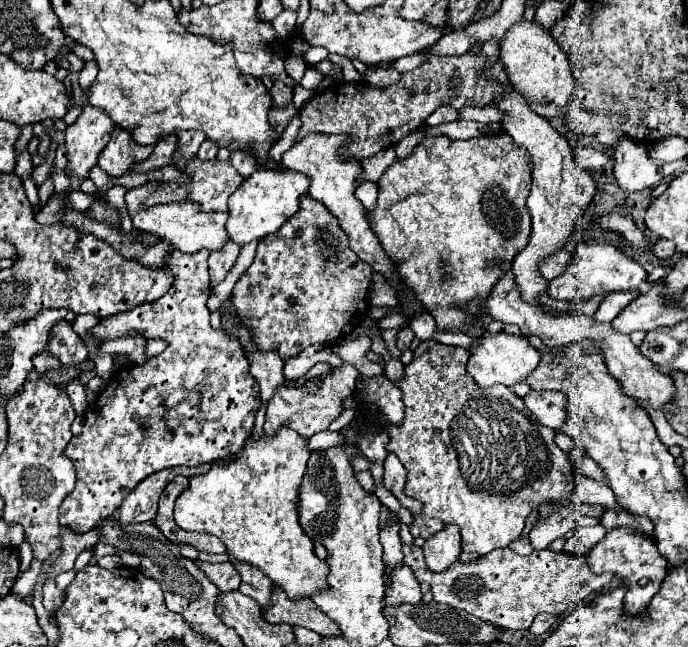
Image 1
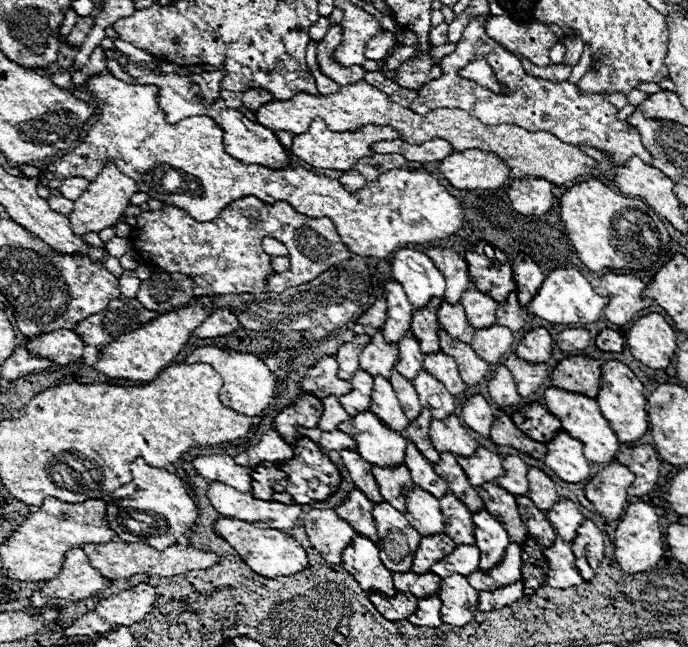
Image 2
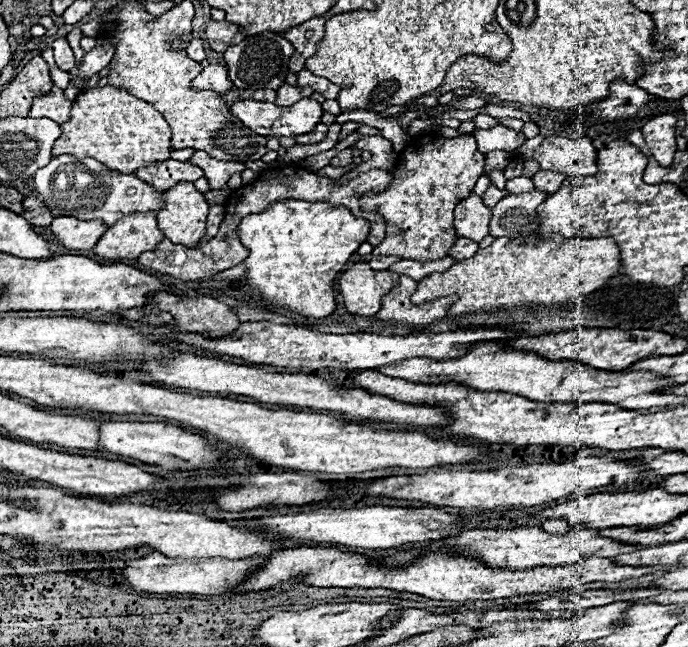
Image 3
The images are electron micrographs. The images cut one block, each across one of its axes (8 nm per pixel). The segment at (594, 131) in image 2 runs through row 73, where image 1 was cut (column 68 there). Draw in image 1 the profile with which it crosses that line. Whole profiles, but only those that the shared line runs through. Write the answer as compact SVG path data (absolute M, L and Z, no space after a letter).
M172 250L170 252L170 258L166 258L166 266L164 270L168 274L174 276L174 286L170 286L170 290L154 300L154 302L146 302L142 306L138 306L136 310L128 310L128 312L122 312L122 314L116 314L116 316L108 316L108 318L102 318L92 330L90 330L90 336L98 342L106 342L106 340L114 340L114 338L132 338L132 336L142 336L142 338L158 338L158 340L164 340L168 342L168 348L160 354L160 356L154 356L150 360L146 360L144 364L134 364L134 366L128 366L124 370L118 370L114 372L114 378L108 382L106 386L106 394L100 394L96 404L92 404L86 412L86 422L84 422L84 428L82 428L82 434L78 436L72 436L72 440L68 442L64 454L72 460L74 468L76 468L76 488L64 498L62 506L60 506L60 524L62 526L68 526L72 528L74 532L78 534L84 534L88 530L92 530L102 518L108 518L110 514L114 516L116 510L120 508L122 500L138 486L138 482L142 482L146 476L158 472L158 470L164 470L164 468L172 468L172 466L200 466L204 462L216 462L218 458L224 458L228 454L236 454L236 452L242 452L242 446L246 444L246 438L250 438L250 432L254 428L254 420L256 420L256 412L258 408L262 406L260 398L258 398L258 384L254 382L254 378L250 378L250 364L246 362L246 354L244 354L244 348L240 344L238 338L230 338L230 334L226 334L226 330L214 330L210 326L210 310L206 306L208 302L208 296L212 292L210 288L210 278L208 278L208 252L206 250L198 250L198 254L182 254L180 250Z

